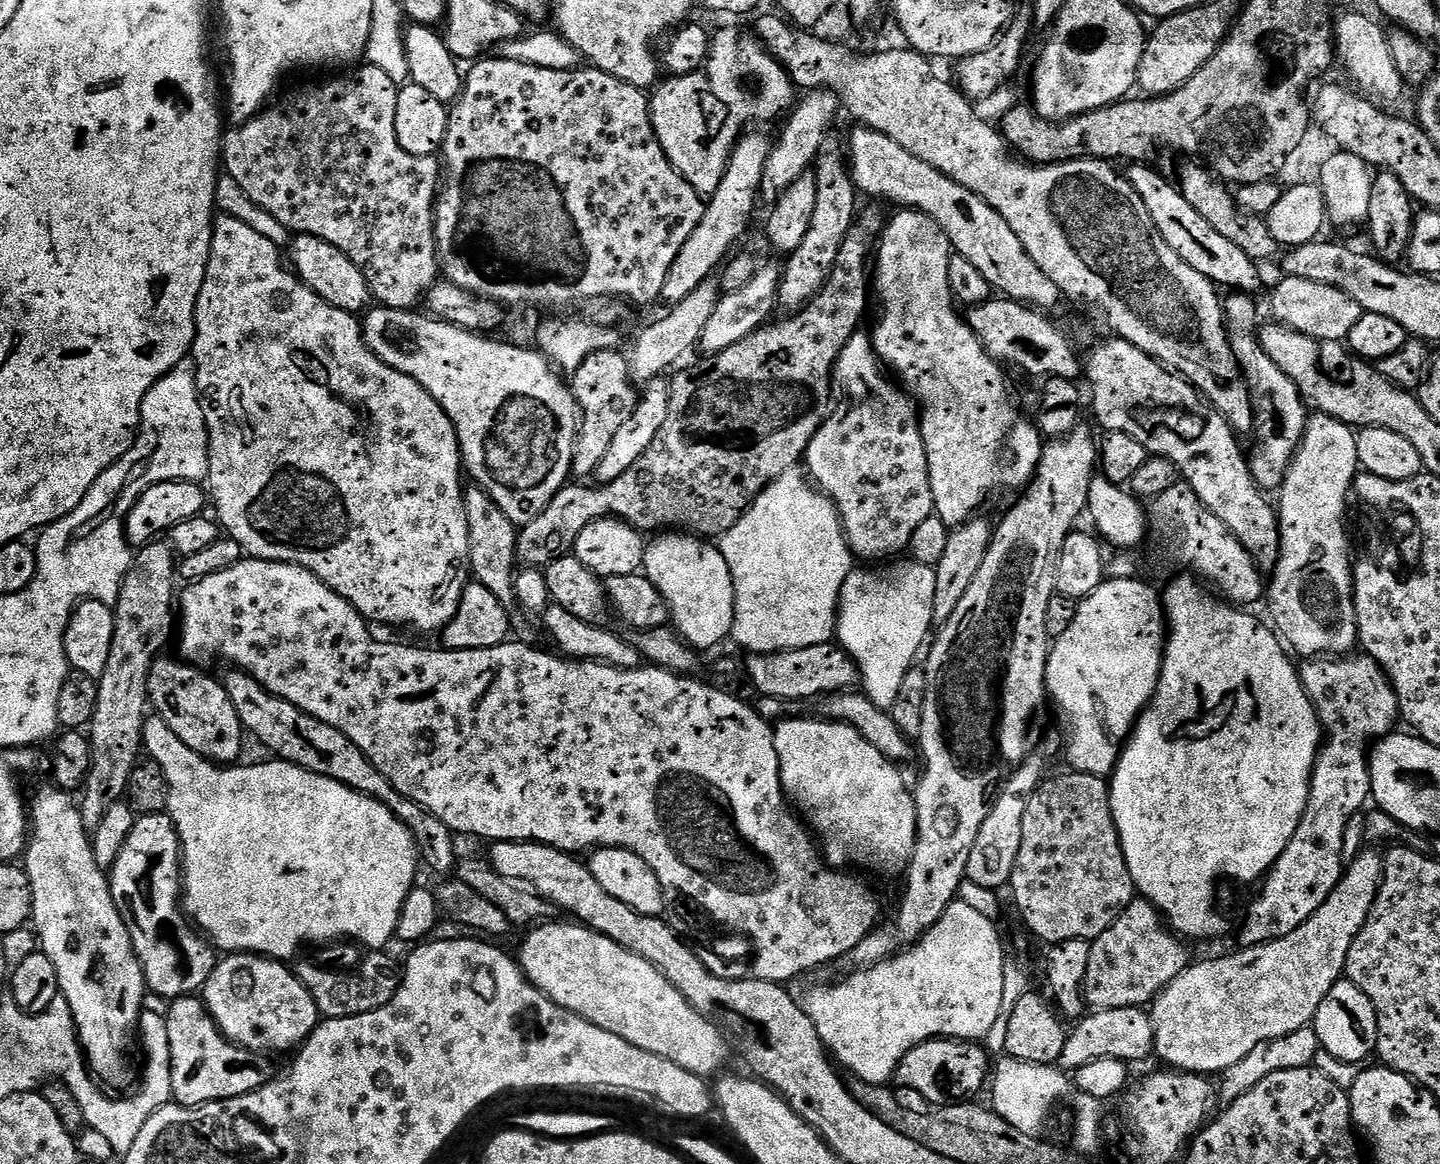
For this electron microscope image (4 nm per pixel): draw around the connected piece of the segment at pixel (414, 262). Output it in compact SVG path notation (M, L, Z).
M365 63L364 68L360 67L353 67L345 71L348 72L345 76L336 76L333 80L322 81L321 84L308 84L305 88L298 89L293 96L286 97L285 100L277 99L271 106L265 107L260 115L239 125L235 129L237 132L229 131L222 140L222 168L227 176L234 178L234 182L238 182L238 186L242 186L242 190L246 190L246 198L250 202L266 210L266 214L274 214L274 218L278 218L281 226L296 234L317 236L336 246L338 250L342 250L342 253L346 254L347 258L350 258L350 261L354 262L354 265L358 266L365 275L369 290L383 307L412 310L417 307L416 303L420 304L425 299L426 293L441 275L440 262L436 255L434 213L436 193L442 183L442 164L436 156L415 156L406 154L406 150L402 150L398 142L398 134L394 130L392 117L394 85L390 74L378 70L378 66L369 63Z

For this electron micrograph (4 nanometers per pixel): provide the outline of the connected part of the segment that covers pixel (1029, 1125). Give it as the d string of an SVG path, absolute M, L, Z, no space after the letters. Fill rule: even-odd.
M1007 1056L995 1063L990 1092L992 1088L992 1101L990 1106L1004 1121L1010 1122L1014 1130L1022 1130L1022 1134L1039 1137L1044 1128L1044 1122L1049 1118L1060 1101L1073 1095L1074 1086L1065 1072L1059 1067L1048 1064L1024 1063Z

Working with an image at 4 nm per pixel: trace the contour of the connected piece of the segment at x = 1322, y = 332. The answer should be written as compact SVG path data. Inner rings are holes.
M1284 276L1281 284L1272 292L1272 316L1271 319L1277 324L1284 324L1296 332L1306 334L1310 338L1327 342L1327 340L1347 341L1350 330L1354 330L1354 322L1362 315L1362 309L1350 294L1342 294L1334 286L1322 286L1322 282L1306 282L1306 278L1294 278Z

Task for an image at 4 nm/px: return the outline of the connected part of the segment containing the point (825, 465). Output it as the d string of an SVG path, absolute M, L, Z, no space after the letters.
M858 330L846 342L842 354L838 356L838 362L832 371L832 391L834 393L834 407L829 411L824 425L814 434L807 452L804 453L803 463L806 467L807 475L811 483L819 491L823 492L833 504L836 505L837 512L840 513L840 525L844 527L844 536L848 539L848 546L852 550L853 557L862 559L864 562L888 562L893 558L909 551L909 544L914 538L914 532L922 522L926 521L934 514L932 507L932 491L930 490L930 470L928 469L928 459L926 458L926 446L922 438L920 429L920 413L918 405L907 391L901 390L895 383L888 381L889 373L879 356L876 355L876 349L872 346L872 337L867 331Z

